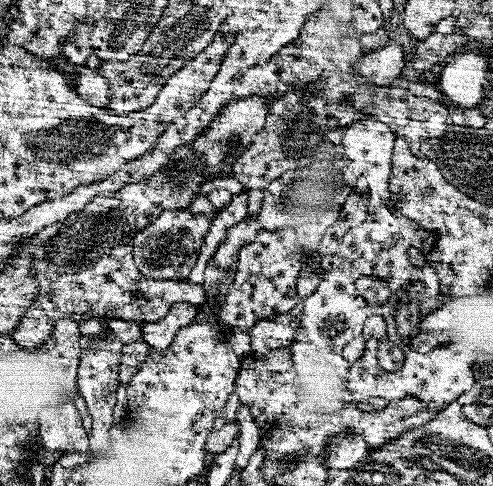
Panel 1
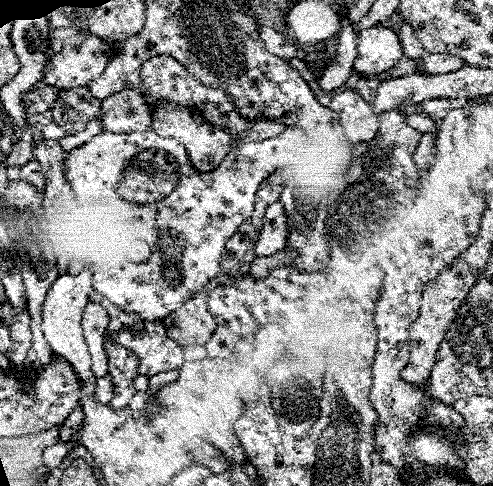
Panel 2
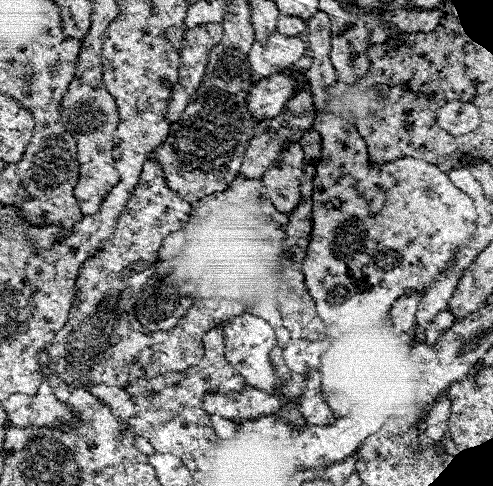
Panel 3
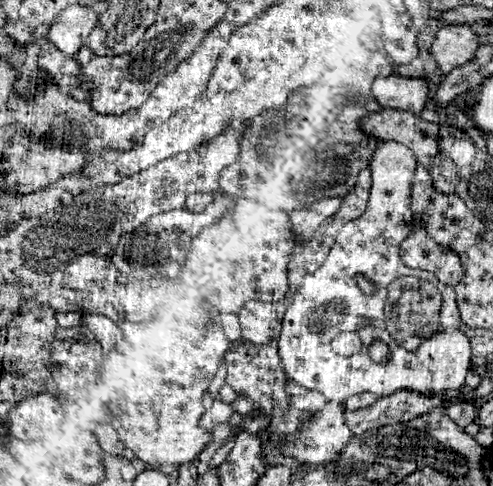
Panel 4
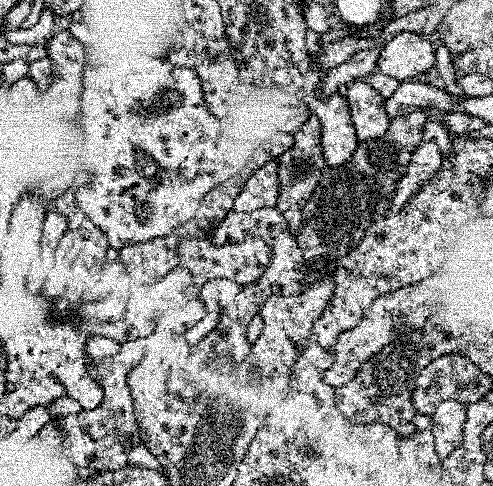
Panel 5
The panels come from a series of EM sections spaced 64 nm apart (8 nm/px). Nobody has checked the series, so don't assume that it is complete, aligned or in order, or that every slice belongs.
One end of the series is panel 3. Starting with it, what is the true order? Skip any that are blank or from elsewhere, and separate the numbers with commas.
3, 5, 2, 4, 1

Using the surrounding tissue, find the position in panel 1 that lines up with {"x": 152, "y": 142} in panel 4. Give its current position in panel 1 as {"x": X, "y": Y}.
{"x": 162, "y": 141}

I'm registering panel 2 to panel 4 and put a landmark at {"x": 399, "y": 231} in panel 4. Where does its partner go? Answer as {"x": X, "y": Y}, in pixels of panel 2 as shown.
{"x": 226, "y": 160}

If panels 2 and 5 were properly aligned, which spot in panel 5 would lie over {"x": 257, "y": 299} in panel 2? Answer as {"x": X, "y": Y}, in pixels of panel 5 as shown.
{"x": 220, "y": 251}

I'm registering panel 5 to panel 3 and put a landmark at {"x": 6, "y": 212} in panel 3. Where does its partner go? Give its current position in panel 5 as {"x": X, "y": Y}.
{"x": 380, "y": 444}

